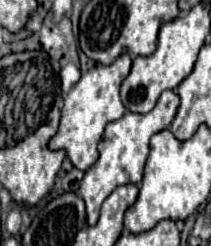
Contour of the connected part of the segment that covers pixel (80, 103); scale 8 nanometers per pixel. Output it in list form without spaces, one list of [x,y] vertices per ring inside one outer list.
[[[123,53],[111,65],[97,65],[91,71],[83,73],[81,79],[71,87],[71,91],[65,97],[65,105],[61,109],[61,125],[55,137],[49,141],[49,149],[65,149],[67,157],[77,169],[81,171],[89,169],[99,157],[97,143],[103,135],[105,125],[117,121],[125,113],[125,107],[119,99],[119,85],[129,71],[131,57],[129,53]]]

